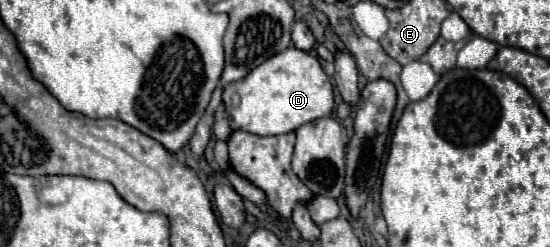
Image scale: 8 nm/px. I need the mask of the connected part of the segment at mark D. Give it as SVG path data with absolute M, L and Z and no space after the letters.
M289 46L253 68L243 80L223 88L223 104L231 118L233 130L245 130L257 136L277 136L297 130L305 122L329 116L335 108L333 86L323 72L317 56Z

